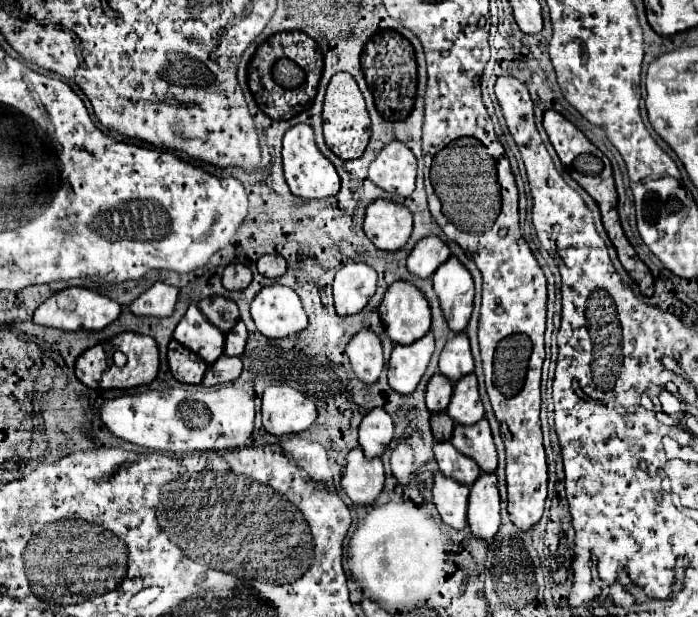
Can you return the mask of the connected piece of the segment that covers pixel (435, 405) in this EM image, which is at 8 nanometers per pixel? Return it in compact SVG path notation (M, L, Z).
M439 373L431 377L427 385L427 409L431 413L443 413L451 401L453 383L447 377L441 377Z

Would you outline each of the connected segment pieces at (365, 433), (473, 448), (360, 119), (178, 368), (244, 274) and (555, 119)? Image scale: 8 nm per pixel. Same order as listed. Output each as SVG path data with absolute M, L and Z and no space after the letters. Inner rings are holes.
M373 409L359 425L359 447L367 459L381 457L393 439L393 421L383 409Z
M481 419L477 425L457 425L451 437L451 445L463 455L471 457L483 473L495 473L497 469L497 451L493 445L491 429L487 419Z
M337 73L327 87L325 105L323 105L323 133L327 147L343 161L359 159L369 143L369 113L365 109L363 95L349 73Z
M171 341L169 343L169 369L177 381L199 385L207 371L207 363L201 361L201 357L197 357L193 351L179 345L177 341Z
M231 263L223 271L223 287L227 291L243 291L251 283L251 271L249 267L241 263Z
M557 111L545 113L543 127L545 127L549 141L553 143L555 151L557 151L557 155L565 167L571 167L571 163L577 155L583 155L583 153L601 155L599 149L573 123L569 123Z

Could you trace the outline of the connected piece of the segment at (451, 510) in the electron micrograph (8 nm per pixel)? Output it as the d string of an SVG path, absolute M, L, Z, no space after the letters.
M435 475L433 485L433 503L447 525L461 531L467 527L467 499L469 487L447 479L445 475Z

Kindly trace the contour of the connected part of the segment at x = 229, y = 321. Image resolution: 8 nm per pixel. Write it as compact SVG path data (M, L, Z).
M207 297L199 303L199 309L209 319L209 323L213 323L223 333L229 333L239 321L237 305L225 297Z

